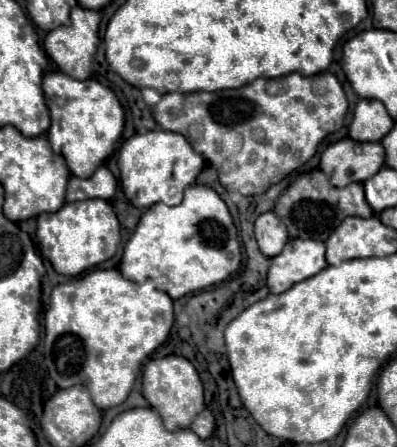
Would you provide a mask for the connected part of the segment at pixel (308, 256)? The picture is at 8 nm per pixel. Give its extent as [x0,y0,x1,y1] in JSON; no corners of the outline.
[268,239,326,293]

